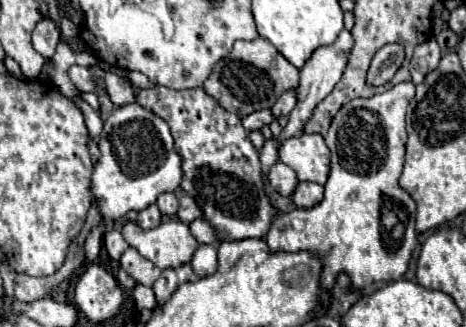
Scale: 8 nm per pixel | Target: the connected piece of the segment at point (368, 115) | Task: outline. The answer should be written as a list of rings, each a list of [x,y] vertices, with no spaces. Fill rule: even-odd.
[[[404,81],[370,99],[346,103],[332,119],[326,135],[326,145],[332,151],[332,169],[324,199],[312,209],[294,209],[276,215],[266,235],[272,253],[308,251],[322,257],[324,271],[318,293],[318,305],[322,307],[330,305],[332,289],[340,273],[348,275],[352,289],[362,291],[378,281],[396,281],[408,269],[412,251],[418,245],[414,231],[416,203],[400,189],[398,177],[404,165],[404,117],[412,99],[414,83]],[[384,207],[396,217],[396,225],[382,225]]]

